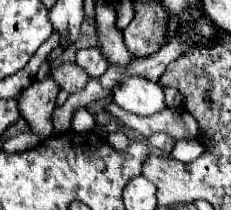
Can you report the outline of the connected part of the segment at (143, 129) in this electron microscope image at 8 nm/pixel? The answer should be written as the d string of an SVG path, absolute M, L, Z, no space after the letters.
M109 102L105 106L105 110L109 114L113 114L115 118L119 118L125 126L141 132L143 136L151 136L155 132L167 132L167 134L171 134L175 138L199 138L203 142L195 118L185 110L169 110L169 108L165 108L161 114L145 116L145 118L129 114L129 112L117 108L113 102Z

